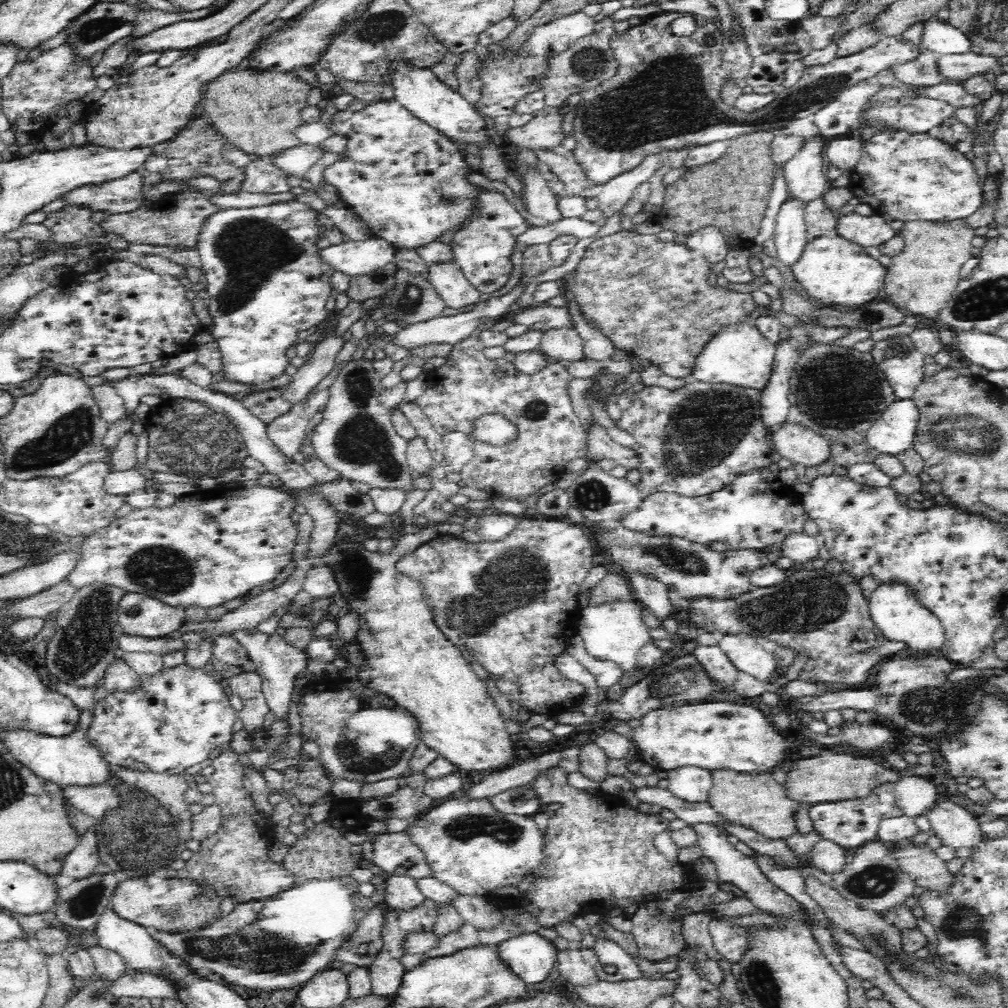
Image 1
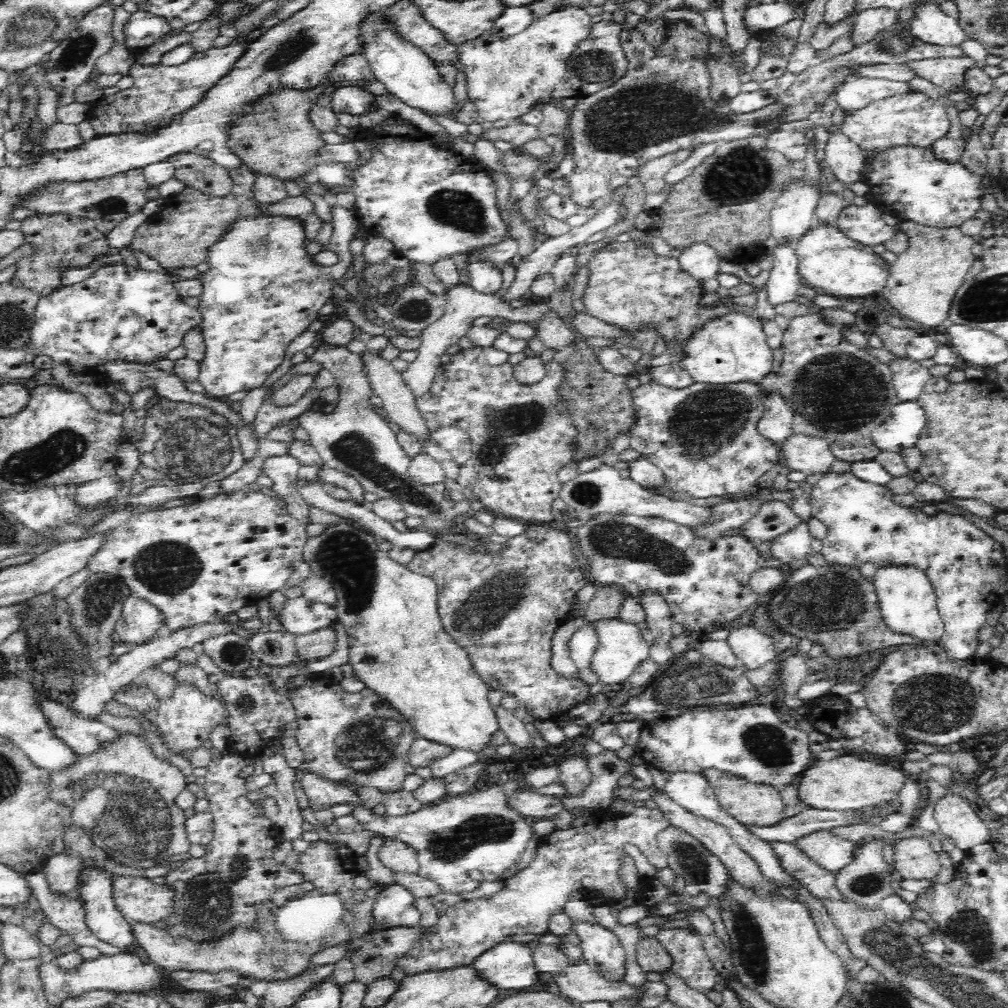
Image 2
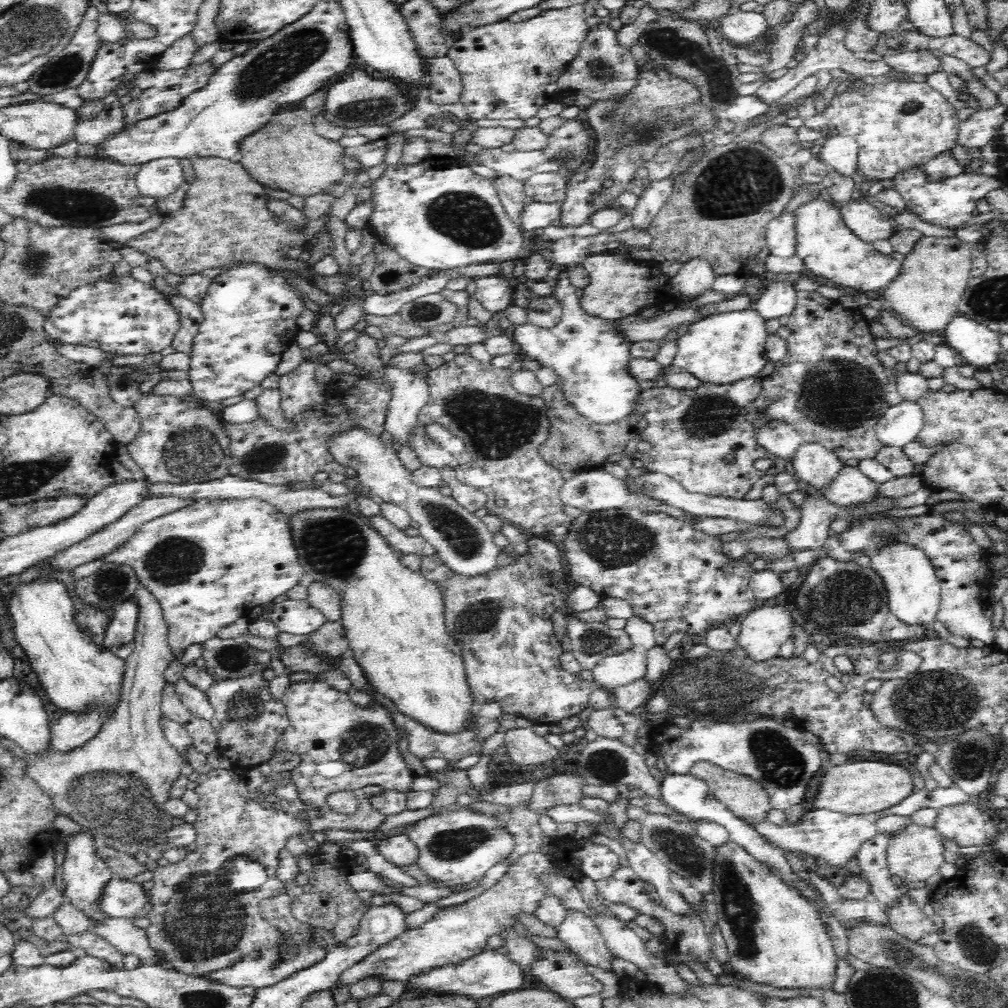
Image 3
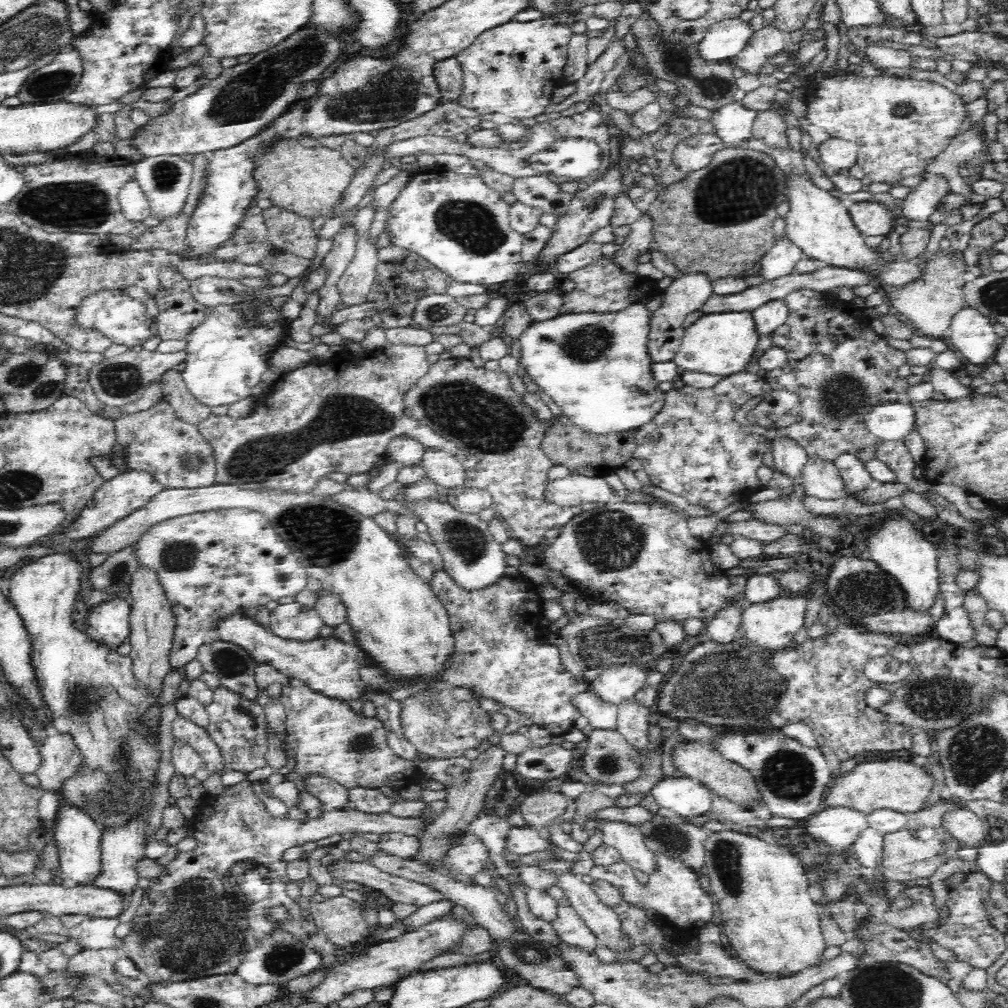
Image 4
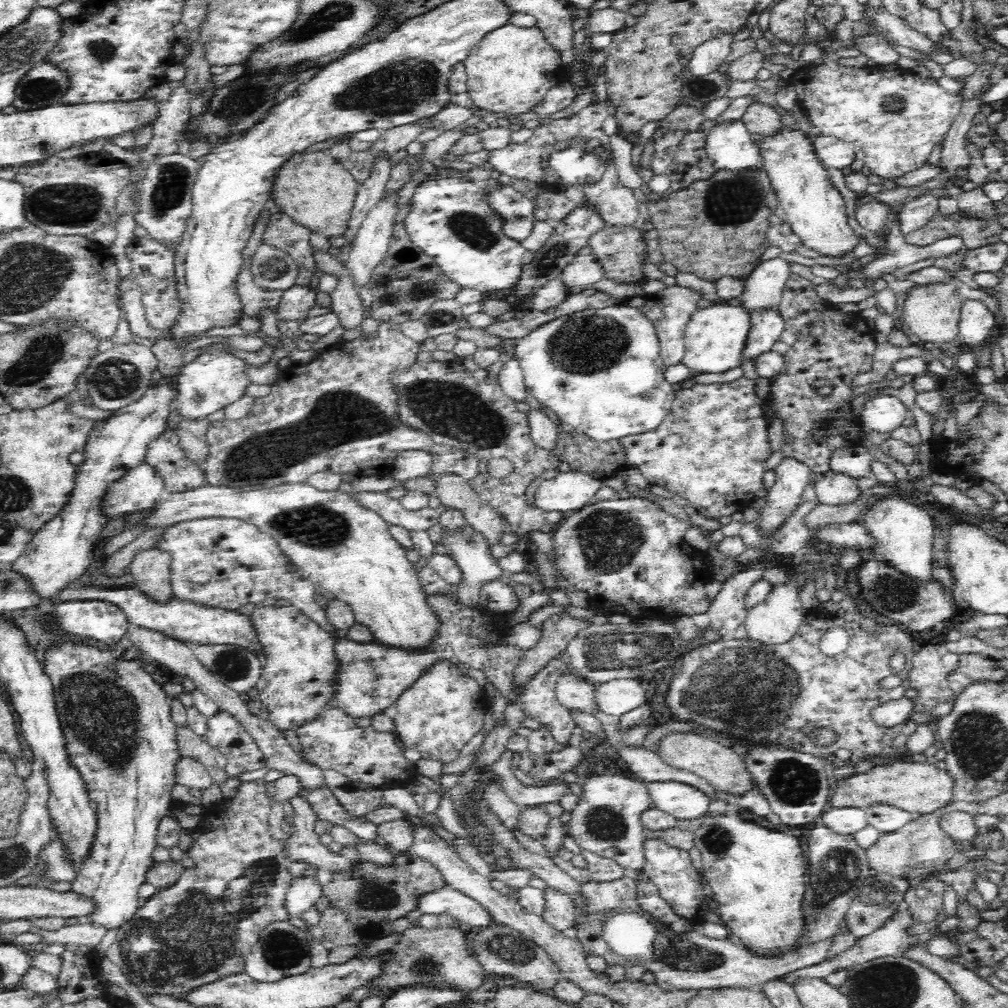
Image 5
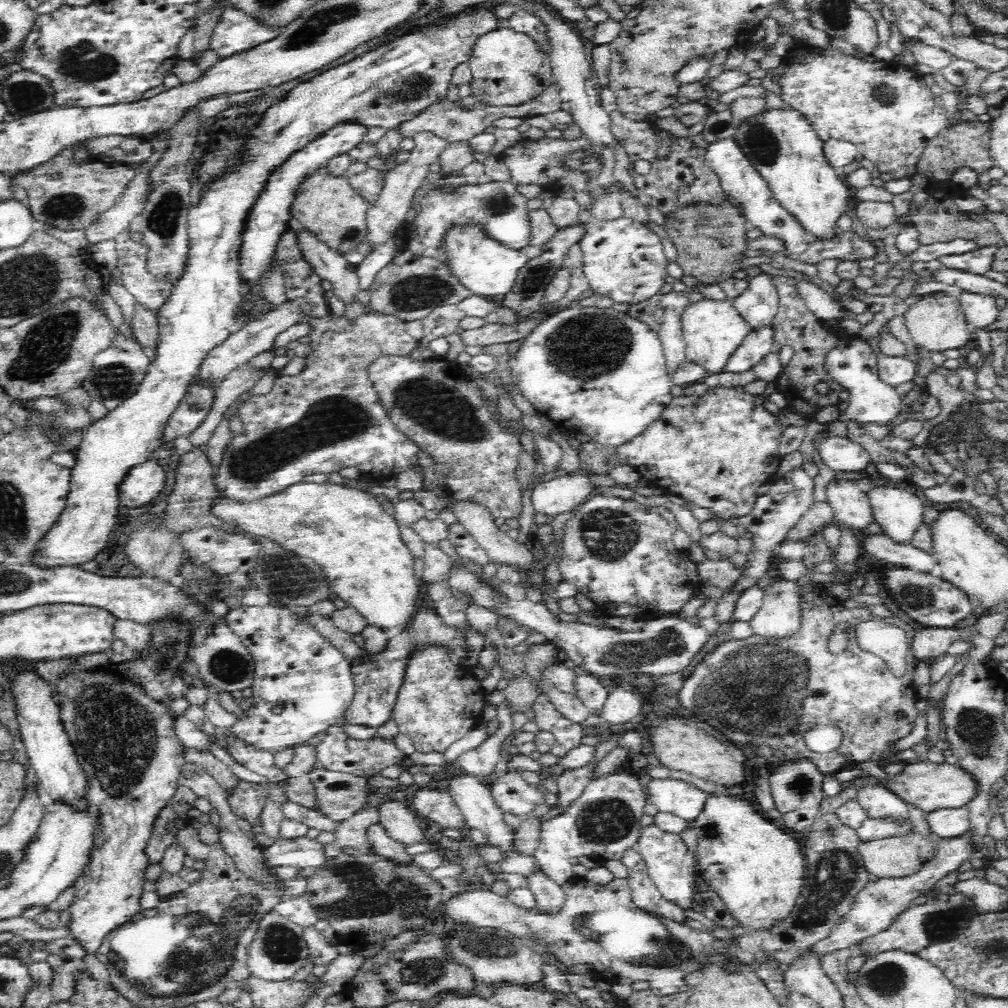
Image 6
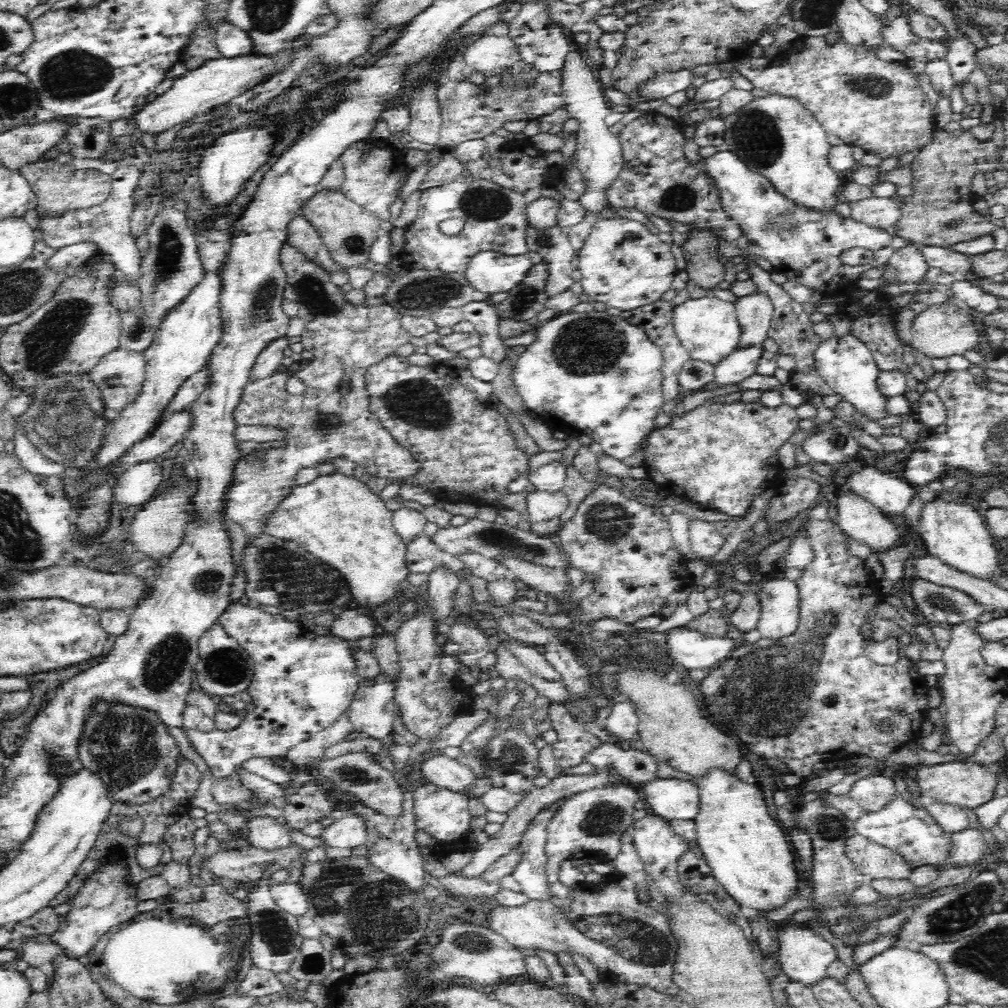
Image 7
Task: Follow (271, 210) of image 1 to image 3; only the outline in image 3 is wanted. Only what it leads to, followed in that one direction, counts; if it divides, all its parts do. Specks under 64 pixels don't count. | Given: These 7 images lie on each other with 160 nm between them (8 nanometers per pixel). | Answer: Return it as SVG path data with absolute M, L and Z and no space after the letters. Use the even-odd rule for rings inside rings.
M238 263L226 268L226 272L213 280L206 299L200 303L203 319L198 334L191 340L189 379L164 378L150 387L149 393L156 396L194 394L196 398L220 407L220 401L232 396L242 396L265 378L275 374L283 352L295 340L300 328L297 318L306 310L303 294L292 288L281 272L261 268L256 263Z

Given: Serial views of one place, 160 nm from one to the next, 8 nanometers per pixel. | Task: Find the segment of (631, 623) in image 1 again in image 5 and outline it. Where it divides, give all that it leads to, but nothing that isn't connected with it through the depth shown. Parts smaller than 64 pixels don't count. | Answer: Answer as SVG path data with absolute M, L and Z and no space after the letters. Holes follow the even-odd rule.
M624 678L595 685L597 705L610 716L625 716L632 710L645 706L646 691L639 680Z

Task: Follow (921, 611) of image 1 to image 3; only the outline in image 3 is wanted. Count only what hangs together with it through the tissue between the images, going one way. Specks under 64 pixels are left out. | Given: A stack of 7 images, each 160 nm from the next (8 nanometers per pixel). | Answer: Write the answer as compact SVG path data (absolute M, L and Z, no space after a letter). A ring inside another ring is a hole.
M892 541L870 554L871 567L884 579L890 611L908 624L922 624L932 632L931 624L937 618L941 601L942 584L938 580L936 568L926 555L926 551L910 541Z

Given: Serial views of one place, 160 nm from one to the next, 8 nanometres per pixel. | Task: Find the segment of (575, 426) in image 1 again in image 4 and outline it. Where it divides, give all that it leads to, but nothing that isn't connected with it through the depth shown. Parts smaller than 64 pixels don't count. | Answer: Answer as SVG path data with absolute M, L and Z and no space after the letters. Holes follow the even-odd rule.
M470 359L438 360L403 394L403 407L410 418L430 426L436 434L456 443L465 451L475 452L479 462L477 472L468 475L465 486L490 494L495 517L508 528L509 538L518 539L526 548L540 547L549 528L562 528L573 517L571 508L546 502L545 484L549 481L550 468L555 465L541 447L546 428L535 412L524 404L523 397L510 387L510 378L504 372L478 368Z

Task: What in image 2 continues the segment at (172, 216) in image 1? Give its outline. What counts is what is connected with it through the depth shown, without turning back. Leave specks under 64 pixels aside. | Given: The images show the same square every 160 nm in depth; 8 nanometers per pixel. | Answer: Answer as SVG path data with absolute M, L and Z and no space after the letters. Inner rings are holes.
M244 165L229 169L229 175L233 185L226 196L207 195L192 187L187 187L186 193L183 196L174 194L168 197L168 206L166 208L162 206L160 212L144 221L136 229L130 248L140 251L149 258L156 260L165 270L205 267L211 249L218 242L221 242L237 223L240 223L243 219L258 219L264 216L270 216L264 214L262 203L254 197L252 188L254 188L254 182L256 182L256 175Z

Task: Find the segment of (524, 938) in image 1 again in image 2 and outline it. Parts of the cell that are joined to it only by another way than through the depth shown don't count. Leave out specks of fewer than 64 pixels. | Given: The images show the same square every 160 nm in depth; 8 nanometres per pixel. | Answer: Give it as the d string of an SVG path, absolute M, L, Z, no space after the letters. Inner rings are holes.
M502 941L474 959L471 968L477 978L502 994L530 988L538 982L527 944Z

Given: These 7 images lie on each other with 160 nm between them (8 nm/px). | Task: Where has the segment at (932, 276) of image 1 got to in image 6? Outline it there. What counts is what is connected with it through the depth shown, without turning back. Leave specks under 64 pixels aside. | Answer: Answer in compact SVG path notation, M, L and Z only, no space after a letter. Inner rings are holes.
M947 293L924 295L920 301L910 306L904 316L914 344L928 352L956 350L974 338L958 296L950 296Z

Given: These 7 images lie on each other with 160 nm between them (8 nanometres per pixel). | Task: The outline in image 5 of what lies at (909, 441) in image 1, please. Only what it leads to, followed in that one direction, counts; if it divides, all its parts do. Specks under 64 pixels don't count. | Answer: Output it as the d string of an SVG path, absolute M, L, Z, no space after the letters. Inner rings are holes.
M874 392L859 416L860 423L876 432L891 432L909 419L906 406L895 396Z

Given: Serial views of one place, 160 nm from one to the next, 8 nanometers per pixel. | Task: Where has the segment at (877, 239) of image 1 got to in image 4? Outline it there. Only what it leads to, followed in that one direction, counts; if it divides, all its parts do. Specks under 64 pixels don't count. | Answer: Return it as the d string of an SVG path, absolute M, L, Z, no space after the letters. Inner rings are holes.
M875 200L847 204L856 229L863 235L884 236L894 230L889 208Z

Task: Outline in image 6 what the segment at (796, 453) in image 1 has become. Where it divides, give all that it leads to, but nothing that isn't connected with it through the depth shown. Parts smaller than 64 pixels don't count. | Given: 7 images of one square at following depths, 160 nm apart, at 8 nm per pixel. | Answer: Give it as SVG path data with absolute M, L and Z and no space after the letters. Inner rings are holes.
M832 479L826 486L826 501L833 509L834 518L856 533L866 532L874 524L874 512L867 493L850 479Z

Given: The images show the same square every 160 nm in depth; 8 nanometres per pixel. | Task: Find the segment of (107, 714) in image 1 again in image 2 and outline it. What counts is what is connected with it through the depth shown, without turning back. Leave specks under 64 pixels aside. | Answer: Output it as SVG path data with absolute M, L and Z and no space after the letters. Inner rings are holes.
M176 686L174 697L168 700L159 699L160 709L158 715L150 715L150 713L142 713L145 719L154 723L154 725L162 732L162 741L169 749L174 750L176 754L190 754L192 750L204 747L202 742L206 738L210 738L210 734L214 727L224 724L224 705L215 699L206 699L201 692L197 692L195 688L187 688L187 686Z

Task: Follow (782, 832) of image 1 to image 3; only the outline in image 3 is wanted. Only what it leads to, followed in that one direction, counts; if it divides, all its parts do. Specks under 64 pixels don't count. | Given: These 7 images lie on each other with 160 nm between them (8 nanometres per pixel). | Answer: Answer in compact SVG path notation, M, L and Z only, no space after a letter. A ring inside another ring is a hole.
M706 760L694 762L688 775L704 781L728 810L746 822L765 819L771 809L770 796L750 776L726 770Z

